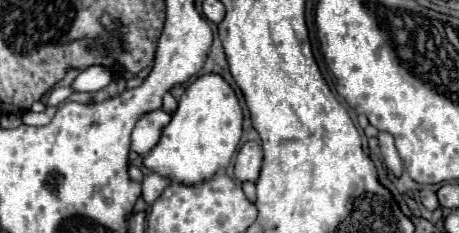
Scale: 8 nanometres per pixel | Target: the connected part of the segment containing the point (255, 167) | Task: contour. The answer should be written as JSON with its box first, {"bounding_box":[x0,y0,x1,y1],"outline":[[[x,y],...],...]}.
{"bounding_box":[234,142,262,182],"outline":[[[246,142],[236,156],[234,176],[240,182],[256,182],[262,166],[262,148],[258,142]]]}

